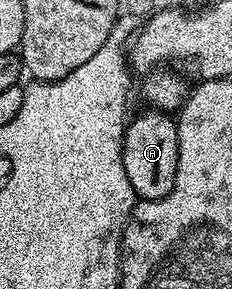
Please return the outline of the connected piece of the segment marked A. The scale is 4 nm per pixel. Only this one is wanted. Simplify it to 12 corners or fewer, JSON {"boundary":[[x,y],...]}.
{"boundary":[[145,110],[126,125],[124,174],[135,197],[176,182],[178,125]]}

